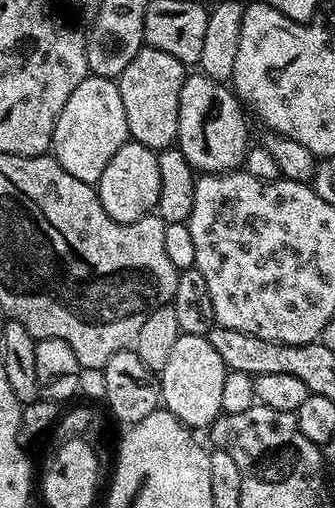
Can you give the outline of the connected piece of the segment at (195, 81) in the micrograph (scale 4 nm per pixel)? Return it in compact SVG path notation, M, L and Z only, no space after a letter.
M192 71L184 78L182 95L178 103L178 135L176 145L186 155L192 168L200 173L231 173L239 170L244 163L244 156L250 148L248 125L244 122L245 106L239 97L225 82L215 81L202 72Z

